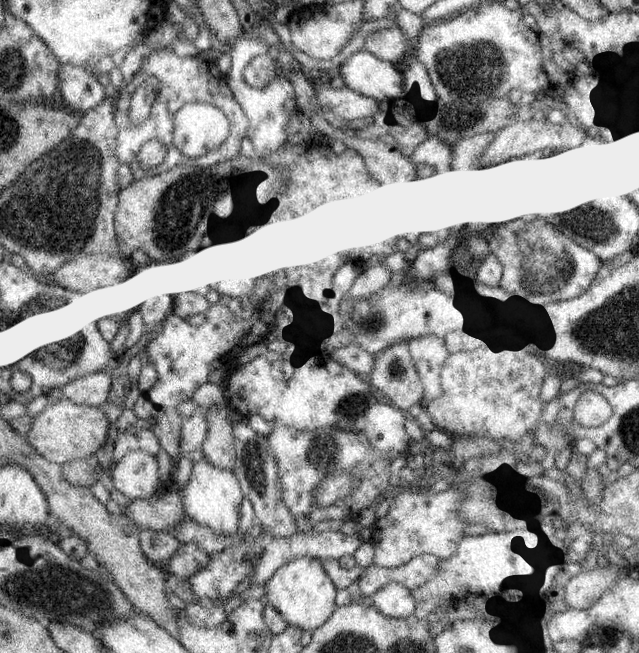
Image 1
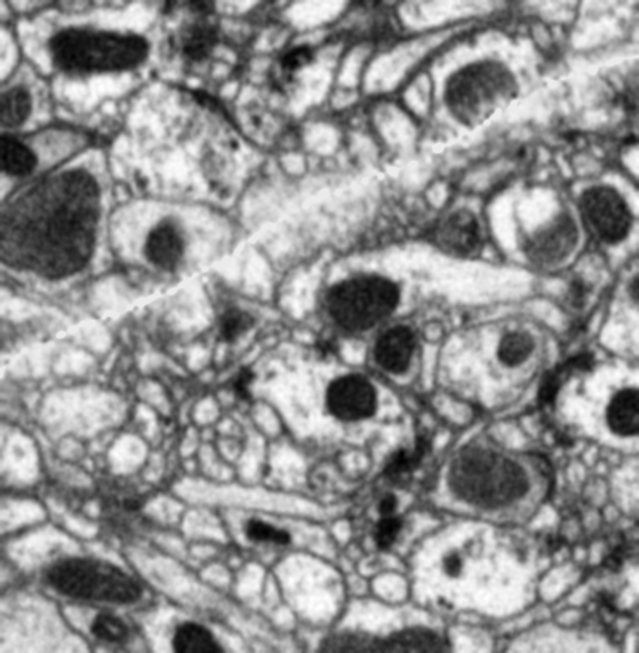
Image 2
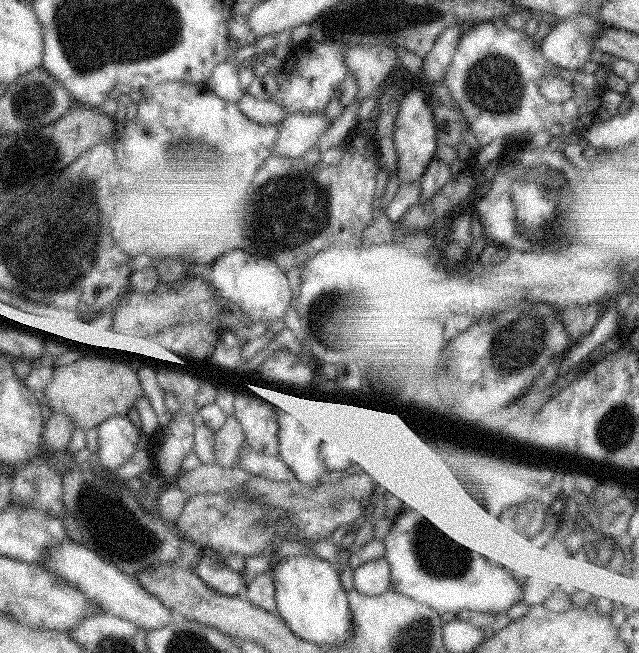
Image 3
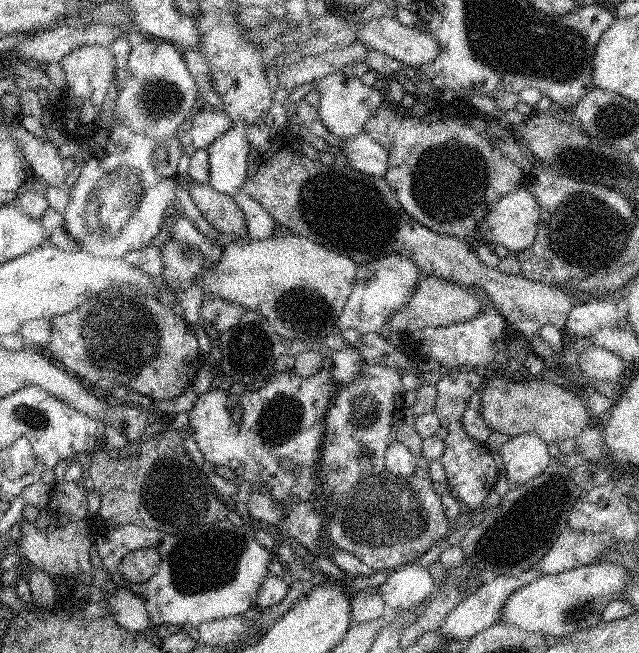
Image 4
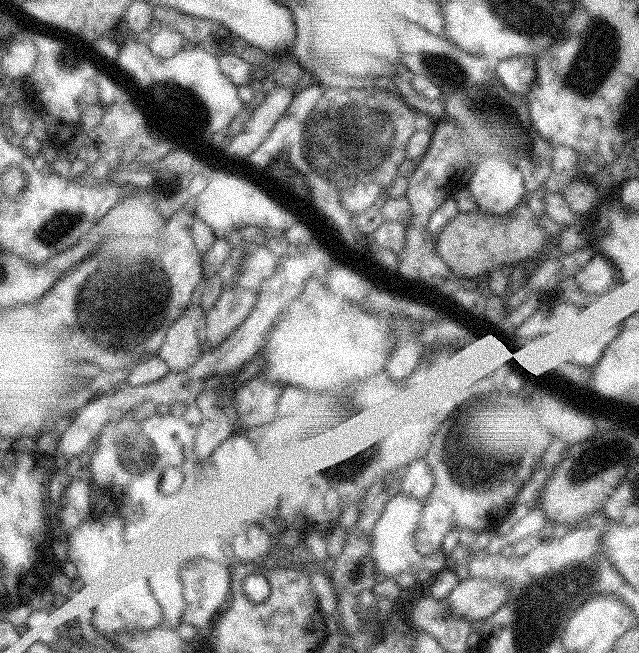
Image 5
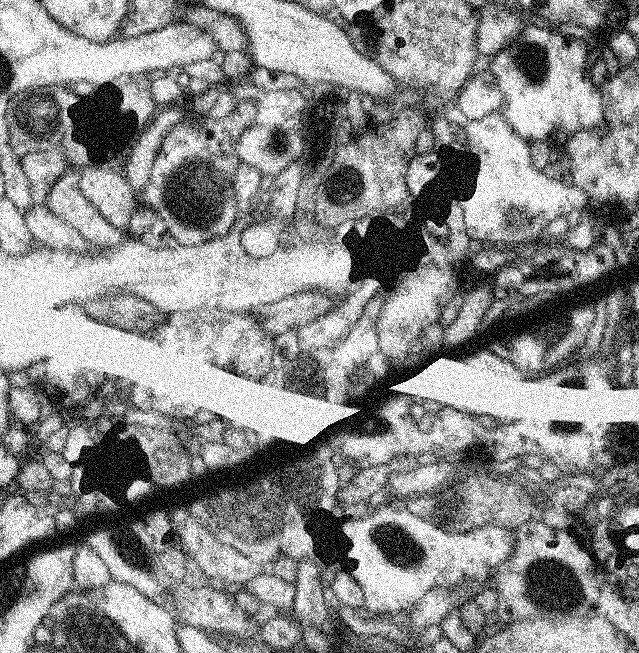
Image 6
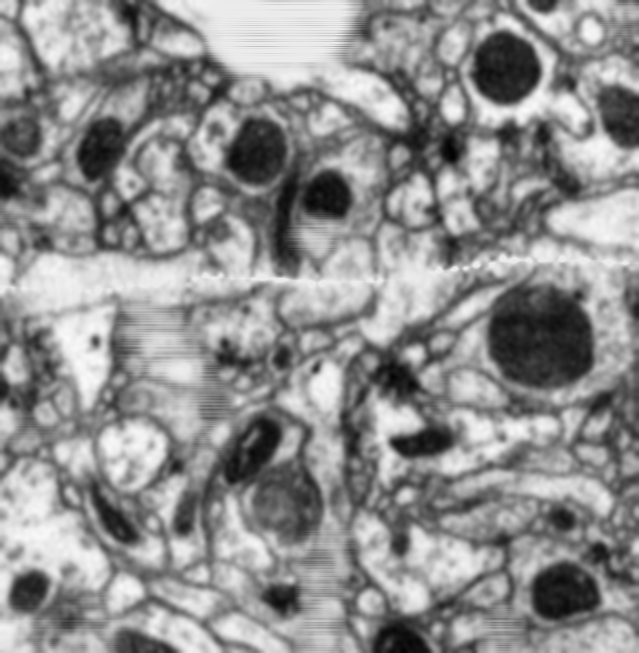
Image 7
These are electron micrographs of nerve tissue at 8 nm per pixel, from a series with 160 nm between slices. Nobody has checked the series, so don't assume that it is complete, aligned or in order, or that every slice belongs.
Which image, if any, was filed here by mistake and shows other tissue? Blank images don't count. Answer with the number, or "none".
none

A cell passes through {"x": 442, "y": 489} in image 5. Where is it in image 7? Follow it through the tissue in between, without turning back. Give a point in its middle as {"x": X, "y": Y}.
{"x": 164, "y": 217}

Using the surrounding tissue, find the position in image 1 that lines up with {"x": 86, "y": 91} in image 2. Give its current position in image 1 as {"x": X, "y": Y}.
{"x": 85, "y": 60}

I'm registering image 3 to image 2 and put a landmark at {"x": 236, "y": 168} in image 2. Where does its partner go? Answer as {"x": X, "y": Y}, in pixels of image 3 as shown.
{"x": 249, "y": 158}

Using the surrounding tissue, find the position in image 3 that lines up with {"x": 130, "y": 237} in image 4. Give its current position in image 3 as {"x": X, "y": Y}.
{"x": 516, "y": 228}

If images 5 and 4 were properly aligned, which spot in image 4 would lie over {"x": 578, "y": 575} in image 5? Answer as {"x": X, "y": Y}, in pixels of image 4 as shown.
{"x": 538, "y": 55}

